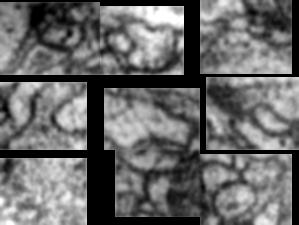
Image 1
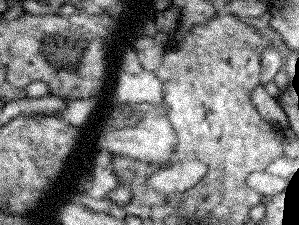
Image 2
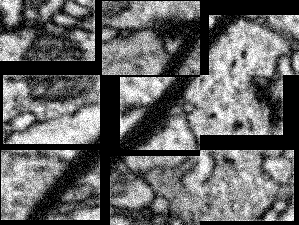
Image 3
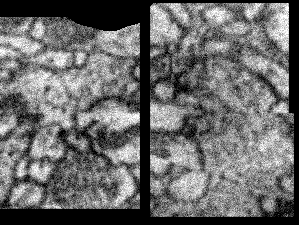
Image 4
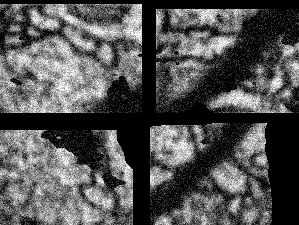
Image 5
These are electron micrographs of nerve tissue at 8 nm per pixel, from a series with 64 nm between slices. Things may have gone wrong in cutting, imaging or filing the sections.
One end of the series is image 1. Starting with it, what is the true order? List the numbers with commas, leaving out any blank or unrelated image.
1, 5, 4, 2, 3

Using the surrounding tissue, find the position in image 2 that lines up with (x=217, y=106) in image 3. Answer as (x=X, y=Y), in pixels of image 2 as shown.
(x=227, y=130)

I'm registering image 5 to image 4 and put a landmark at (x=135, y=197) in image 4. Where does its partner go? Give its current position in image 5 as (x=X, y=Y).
(x=277, y=98)

